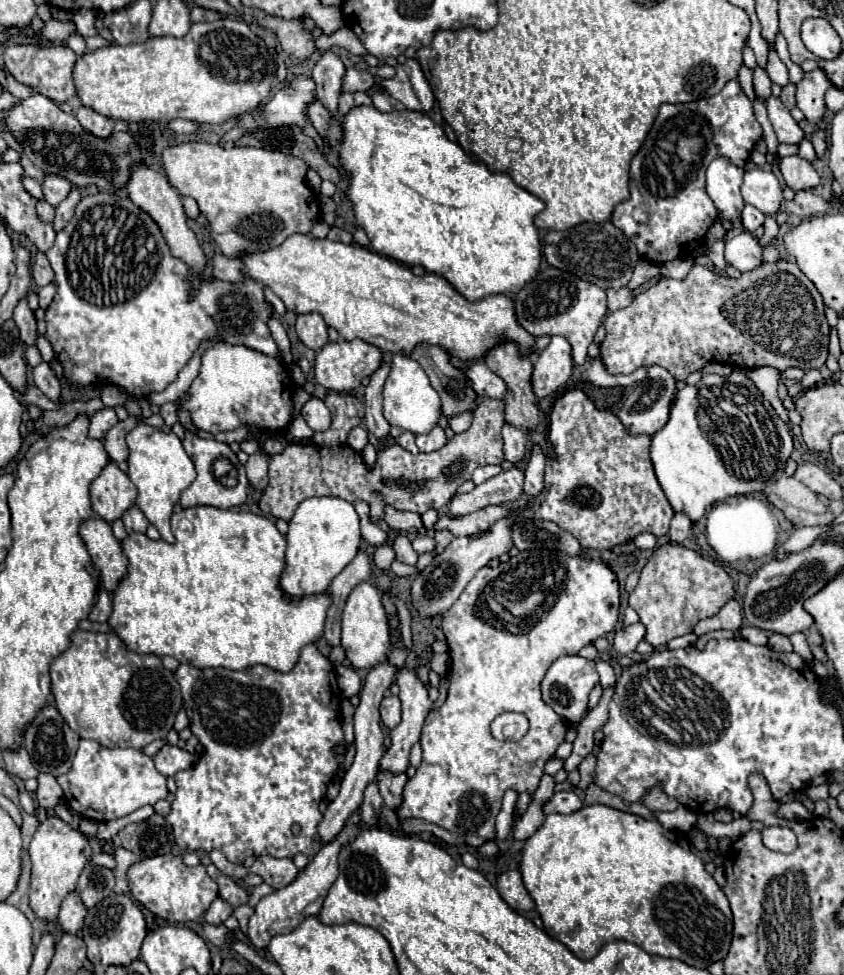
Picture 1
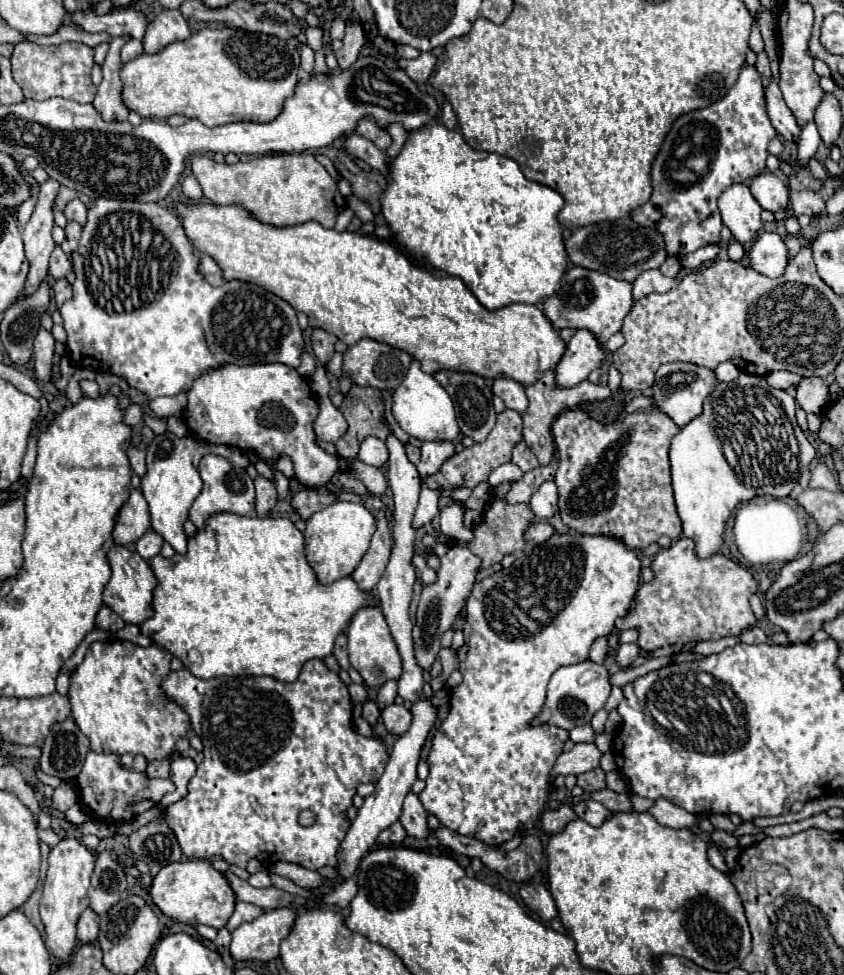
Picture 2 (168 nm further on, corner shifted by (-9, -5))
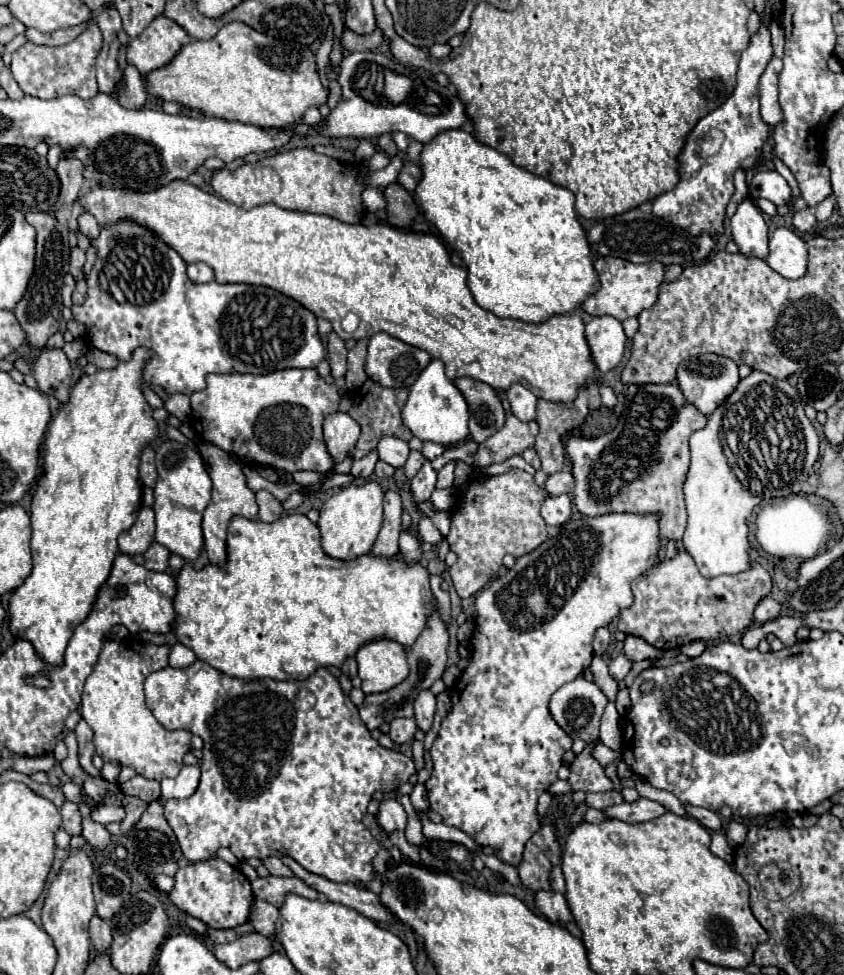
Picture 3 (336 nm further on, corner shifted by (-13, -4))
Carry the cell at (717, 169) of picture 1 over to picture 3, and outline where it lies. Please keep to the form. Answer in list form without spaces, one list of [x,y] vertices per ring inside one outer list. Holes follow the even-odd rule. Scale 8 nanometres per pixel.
[[[746,198],[738,204],[736,214],[730,220],[732,238],[740,248],[740,254],[748,258],[766,260],[768,256],[768,226],[762,218],[754,198]]]

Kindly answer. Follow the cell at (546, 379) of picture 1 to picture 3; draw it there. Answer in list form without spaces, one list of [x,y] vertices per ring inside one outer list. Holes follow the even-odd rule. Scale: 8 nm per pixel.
[[[596,316],[586,324],[586,338],[600,374],[616,368],[626,352],[626,334],[622,322],[612,316]]]

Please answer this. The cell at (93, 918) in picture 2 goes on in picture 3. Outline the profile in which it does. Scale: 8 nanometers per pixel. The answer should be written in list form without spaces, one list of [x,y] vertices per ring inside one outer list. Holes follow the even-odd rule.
[[[94,916],[90,922],[90,940],[98,952],[106,952],[112,944],[112,928],[100,916]]]

